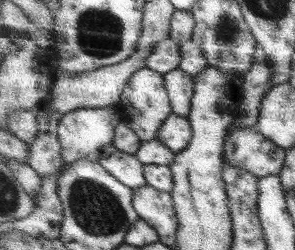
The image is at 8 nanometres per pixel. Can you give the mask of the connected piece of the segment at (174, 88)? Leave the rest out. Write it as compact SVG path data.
M181 68L166 73L165 77L174 113L189 116L196 96L196 78Z

